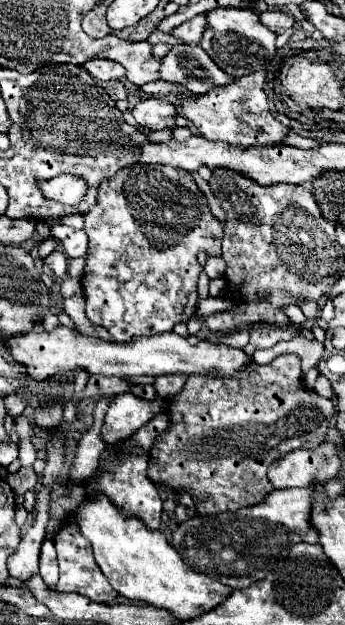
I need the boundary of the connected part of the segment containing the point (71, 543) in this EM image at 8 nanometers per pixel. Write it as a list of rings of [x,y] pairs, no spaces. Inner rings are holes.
[[[68,517],[62,523],[60,531],[54,537],[54,547],[58,553],[58,565],[60,565],[60,581],[56,585],[56,591],[66,591],[66,593],[74,591],[74,593],[88,597],[94,603],[112,603],[118,597],[118,593],[112,589],[112,585],[108,583],[108,579],[104,577],[104,573],[100,571],[100,567],[94,561],[92,545],[80,535],[72,517]]]

